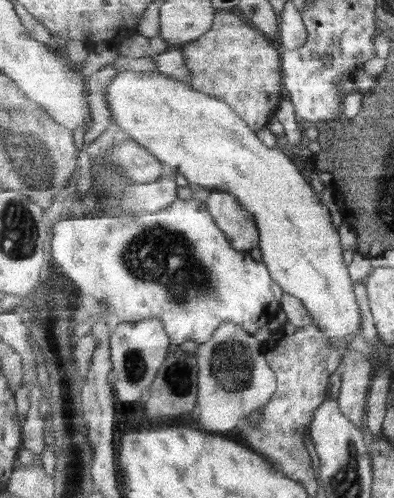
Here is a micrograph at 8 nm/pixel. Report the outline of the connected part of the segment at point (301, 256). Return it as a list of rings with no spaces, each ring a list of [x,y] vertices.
[[[124,71],[116,74],[114,80],[112,80],[110,86],[108,86],[108,105],[110,105],[110,110],[113,112],[113,120],[119,126],[120,130],[124,131],[129,138],[133,138],[138,144],[141,144],[144,148],[147,148],[153,153],[165,168],[172,170],[172,174],[184,175],[191,183],[198,184],[211,190],[233,194],[241,201],[242,206],[244,206],[248,212],[253,213],[256,217],[261,236],[259,249],[261,250],[263,261],[267,264],[274,280],[281,285],[286,293],[297,296],[302,300],[304,306],[313,316],[312,323],[314,323],[323,332],[323,335],[344,354],[348,350],[346,349],[346,335],[354,334],[356,331],[361,334],[363,316],[361,313],[361,305],[358,304],[357,293],[355,292],[355,283],[352,283],[352,278],[350,278],[350,274],[348,274],[348,264],[345,263],[345,251],[342,250],[340,234],[338,234],[337,228],[334,228],[330,209],[321,201],[320,194],[312,188],[305,173],[300,171],[300,168],[294,164],[290,157],[286,156],[282,150],[276,147],[268,148],[268,146],[256,136],[256,131],[251,129],[249,125],[246,124],[246,121],[242,120],[242,117],[226,104],[225,101],[220,101],[217,97],[210,96],[209,93],[198,91],[199,90],[192,87],[190,83],[173,79],[160,71]]]

